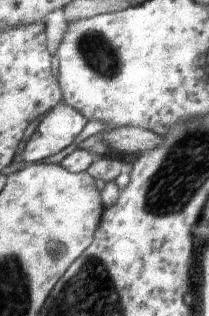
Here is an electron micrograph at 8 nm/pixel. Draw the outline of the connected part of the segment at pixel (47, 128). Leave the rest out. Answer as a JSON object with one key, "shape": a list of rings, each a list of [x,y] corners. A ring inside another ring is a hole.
{"shape":[[[58,103],[52,108],[52,112],[48,112],[48,116],[42,118],[26,142],[22,160],[27,165],[54,156],[76,140],[86,123],[86,118],[78,110],[66,103]]]}

